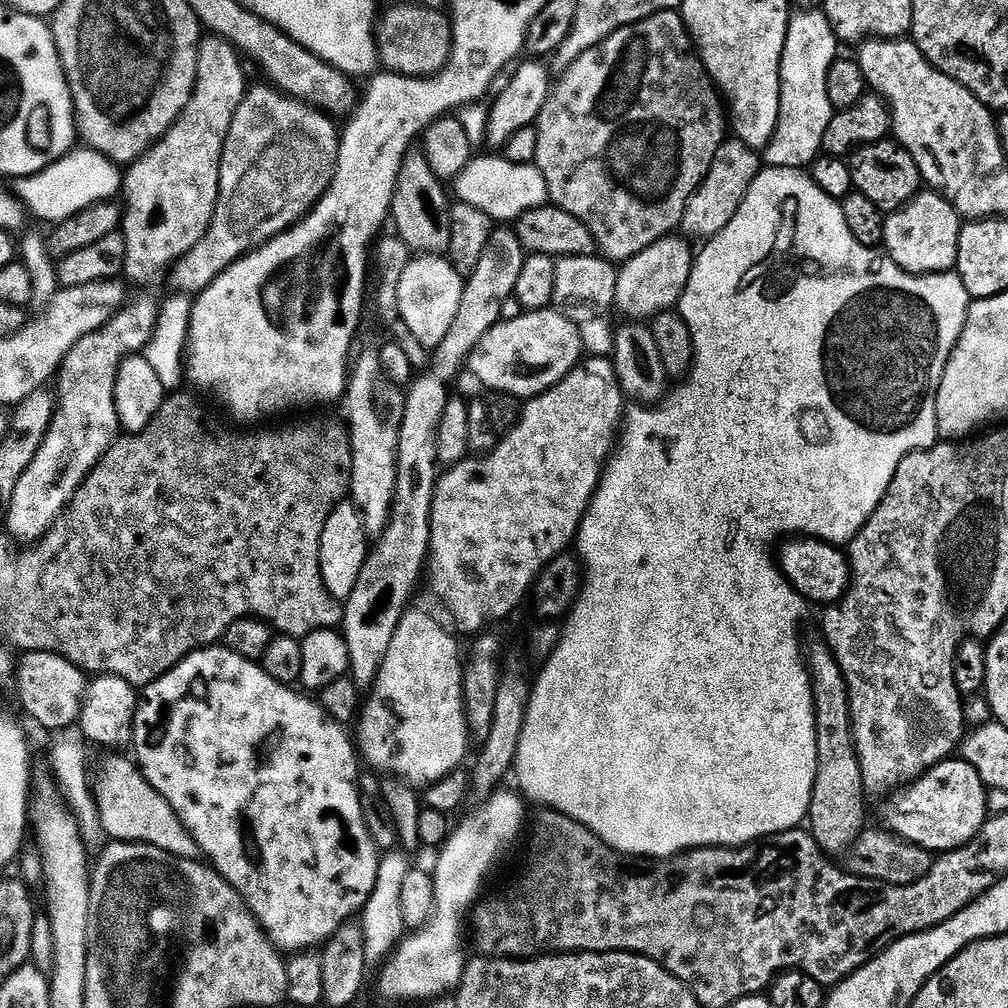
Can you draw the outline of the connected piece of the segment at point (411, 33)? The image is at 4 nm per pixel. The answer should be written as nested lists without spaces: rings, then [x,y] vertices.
[[[400,6],[396,10],[394,18],[400,22],[398,32],[394,33],[388,40],[382,40],[378,48],[383,67],[391,73],[416,79],[431,79],[445,73],[452,61],[453,34],[451,19],[445,13],[443,15],[436,10],[420,6]]]

